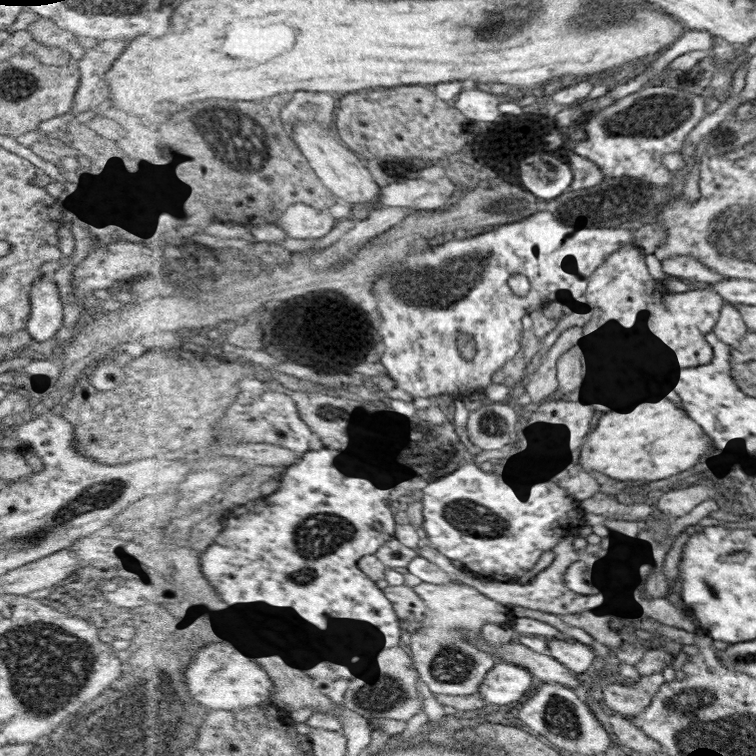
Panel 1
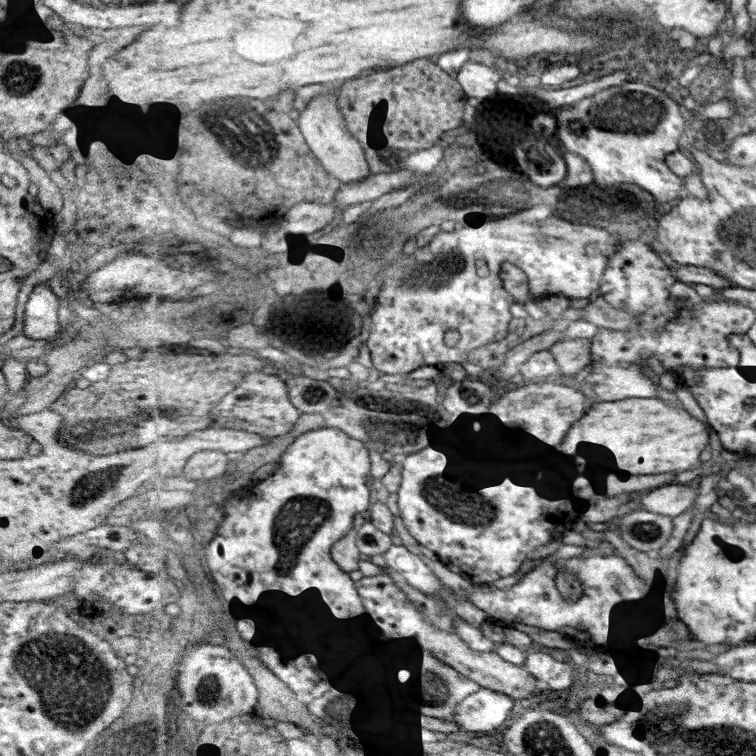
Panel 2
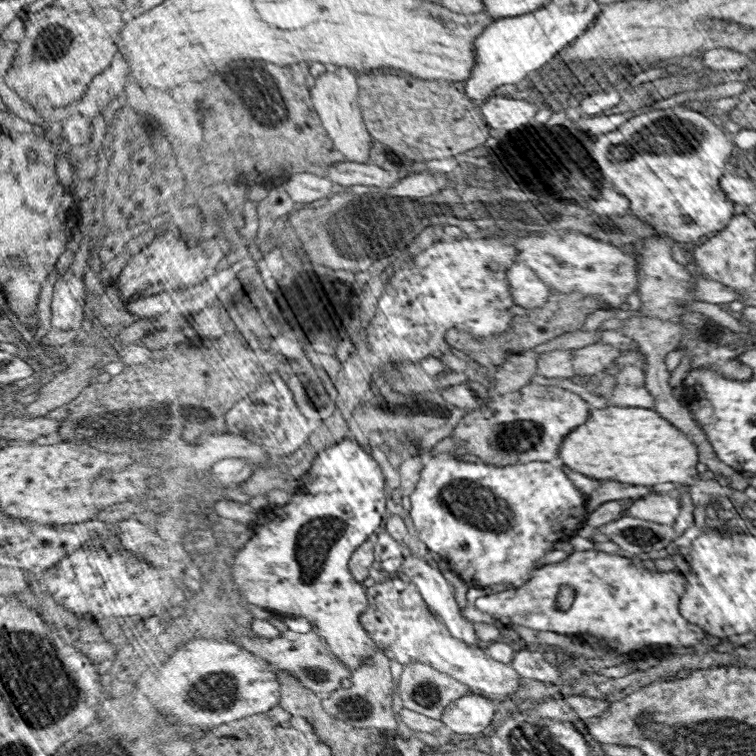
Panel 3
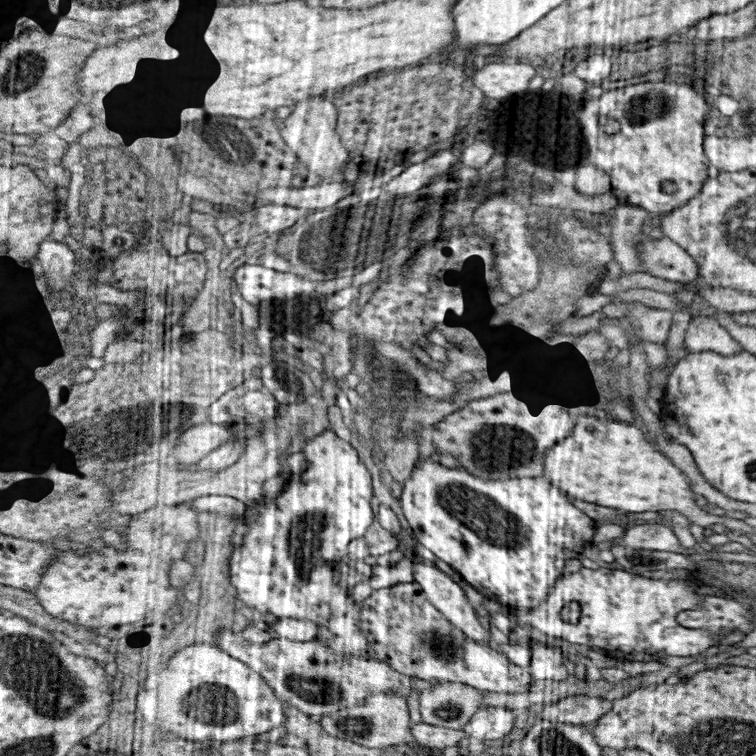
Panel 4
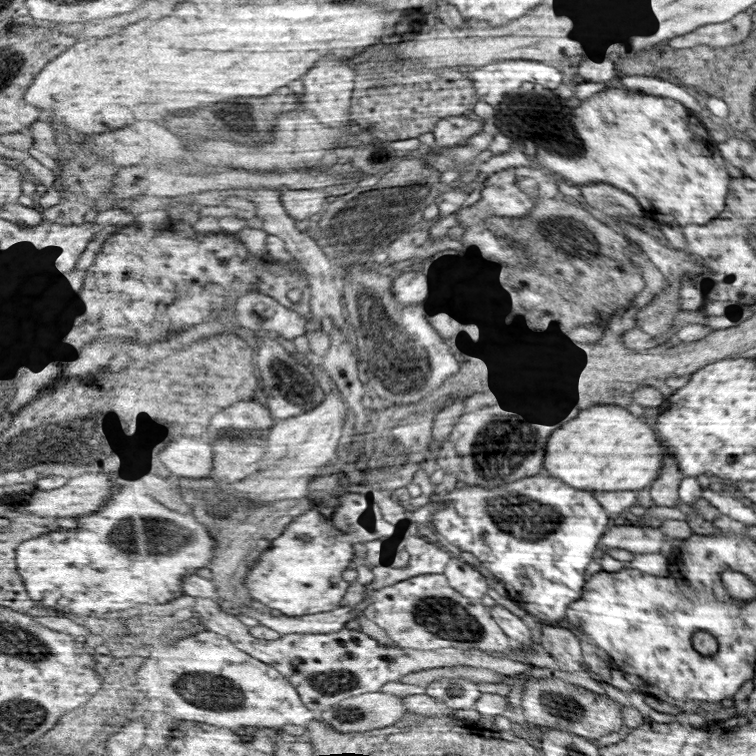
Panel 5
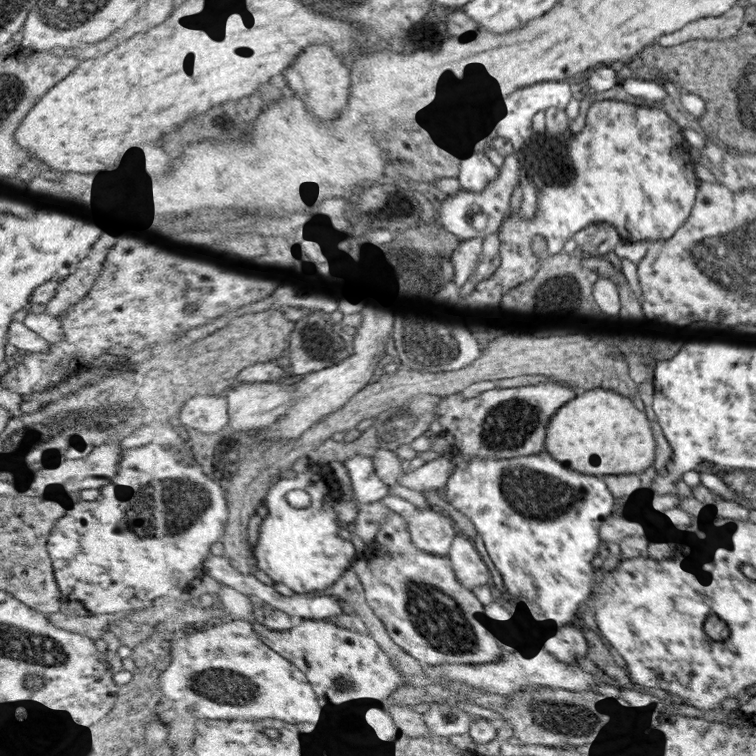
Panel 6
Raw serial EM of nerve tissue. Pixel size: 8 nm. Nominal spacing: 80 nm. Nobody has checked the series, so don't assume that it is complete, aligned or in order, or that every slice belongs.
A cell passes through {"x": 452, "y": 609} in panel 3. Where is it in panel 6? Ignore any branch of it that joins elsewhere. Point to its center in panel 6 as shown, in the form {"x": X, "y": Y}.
{"x": 470, "y": 567}

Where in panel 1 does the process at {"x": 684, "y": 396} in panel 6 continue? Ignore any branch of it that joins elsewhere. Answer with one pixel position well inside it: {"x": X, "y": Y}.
{"x": 739, "y": 422}

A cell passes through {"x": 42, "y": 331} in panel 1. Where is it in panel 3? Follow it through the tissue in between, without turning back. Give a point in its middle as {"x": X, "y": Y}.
{"x": 69, "y": 297}

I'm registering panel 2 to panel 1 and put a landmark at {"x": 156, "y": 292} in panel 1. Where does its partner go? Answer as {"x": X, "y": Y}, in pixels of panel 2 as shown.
{"x": 153, "y": 300}

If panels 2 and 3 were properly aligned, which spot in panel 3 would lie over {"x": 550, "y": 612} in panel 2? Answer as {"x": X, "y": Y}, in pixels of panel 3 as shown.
{"x": 542, "y": 611}

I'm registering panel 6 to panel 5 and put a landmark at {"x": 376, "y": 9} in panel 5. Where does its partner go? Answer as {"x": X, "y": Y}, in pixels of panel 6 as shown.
{"x": 377, "y": 17}

